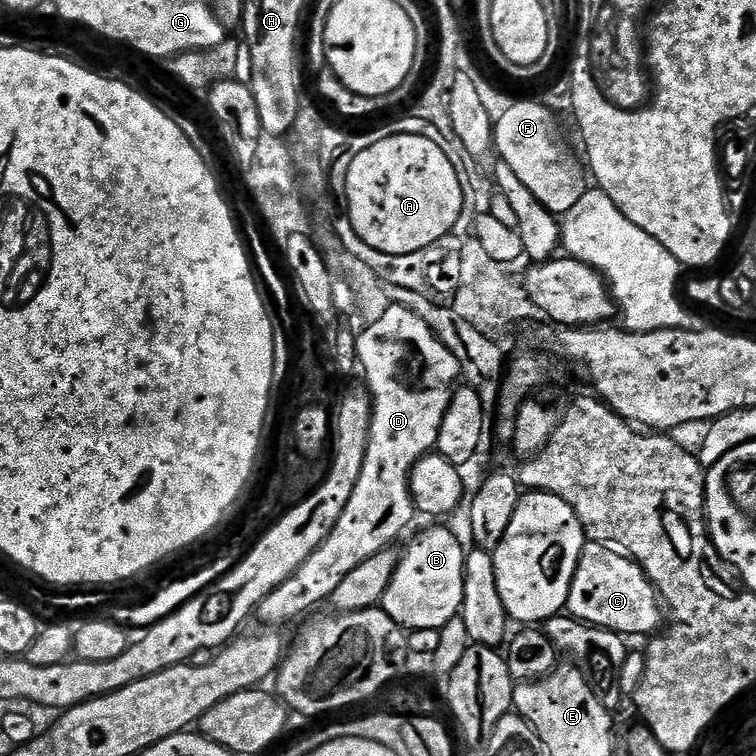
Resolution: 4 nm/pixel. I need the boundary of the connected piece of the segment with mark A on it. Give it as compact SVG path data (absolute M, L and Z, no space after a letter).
M402 133L400 136L383 138L380 142L375 142L372 146L366 148L355 158L350 165L350 172L346 176L346 194L344 196L348 204L348 220L352 223L352 228L356 231L356 240L361 244L370 246L374 250L382 250L382 254L414 254L421 252L426 247L434 246L440 238L446 238L452 234L458 216L462 213L463 208L463 190L459 182L458 172L454 168L454 161L442 152L442 148L430 142L430 138L418 136L414 133Z

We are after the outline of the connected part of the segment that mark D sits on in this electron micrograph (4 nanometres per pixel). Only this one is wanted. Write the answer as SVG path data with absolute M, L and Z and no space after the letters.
M391 303L386 314L378 322L374 322L374 326L370 326L364 333L357 335L356 346L359 367L362 369L362 380L368 383L366 391L372 398L372 425L368 431L368 445L366 446L366 458L362 462L362 474L358 474L358 482L350 494L350 502L346 502L346 510L342 510L342 518L338 518L334 530L330 530L330 534L324 539L322 546L318 546L318 550L314 550L314 554L310 554L310 558L306 558L306 562L302 562L302 566L298 566L298 570L290 578L286 578L286 582L282 582L282 586L278 586L278 590L271 592L256 607L255 615L260 616L261 625L284 626L280 624L286 623L287 620L298 619L303 612L310 611L315 604L320 604L323 600L325 603L334 594L334 590L338 590L338 582L342 582L342 578L346 578L346 574L350 574L350 570L362 566L362 562L366 562L366 558L374 558L374 554L391 549L392 543L411 526L412 519L417 519L416 504L412 500L412 467L435 449L438 442L438 430L442 430L442 418L446 418L446 410L452 401L452 393L456 391L458 381L462 376L460 363L456 355L436 337L434 330L430 330L430 326L426 326L426 322L422 322L422 318L418 318L418 314L414 310L401 304Z

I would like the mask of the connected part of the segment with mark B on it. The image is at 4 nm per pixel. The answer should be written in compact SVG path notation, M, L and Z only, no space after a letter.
M428 528L397 559L394 578L386 586L382 607L405 630L442 629L460 614L464 601L466 548L448 528Z

